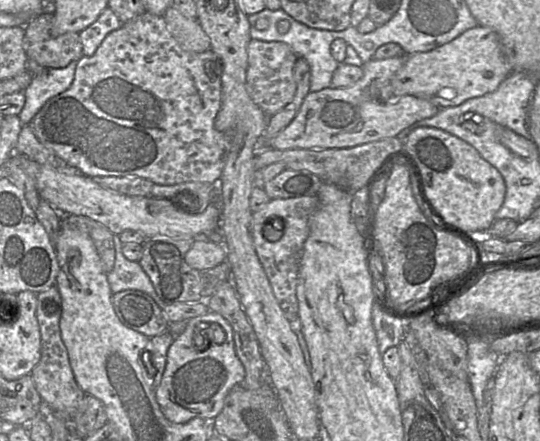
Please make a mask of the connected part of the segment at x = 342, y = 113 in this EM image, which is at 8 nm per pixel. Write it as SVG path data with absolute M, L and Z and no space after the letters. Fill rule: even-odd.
M406 56L383 60L372 58L363 64L363 77L352 86L309 92L290 124L267 143L261 140L258 151L266 148L277 150L351 148L396 137L414 123L433 117L440 108L429 101L411 95L401 97L393 95L391 78L404 65ZM387 99L397 102L384 104L383 101Z

